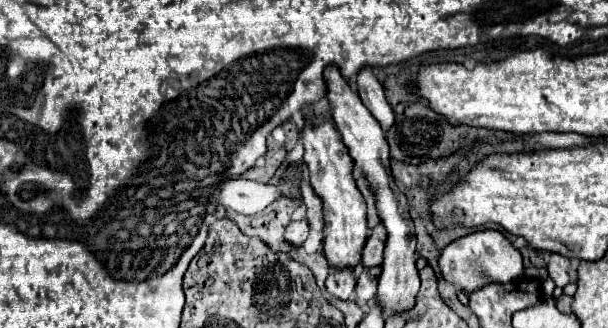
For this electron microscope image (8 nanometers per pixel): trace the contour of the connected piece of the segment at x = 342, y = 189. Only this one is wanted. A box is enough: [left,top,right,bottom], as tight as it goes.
[301,121,369,267]

